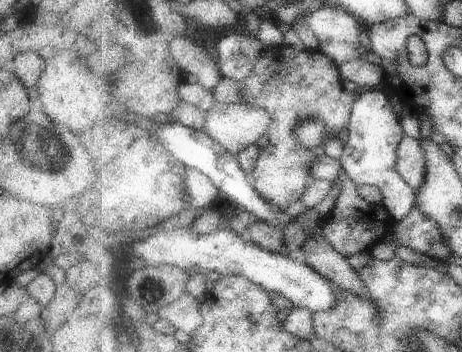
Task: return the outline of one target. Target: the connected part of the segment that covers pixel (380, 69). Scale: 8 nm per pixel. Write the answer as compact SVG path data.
M359 57L340 66L343 80L354 82L358 90L373 90L384 85L385 73L387 69L383 65L371 63Z

